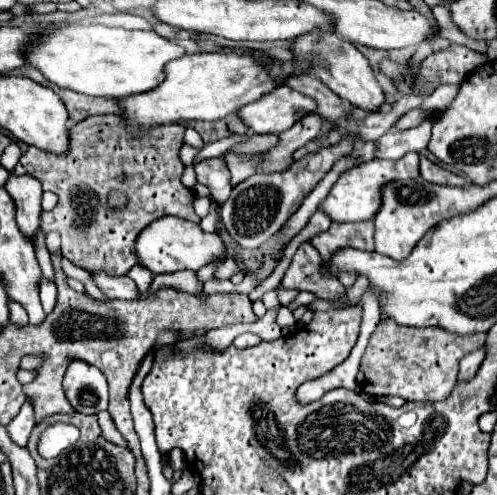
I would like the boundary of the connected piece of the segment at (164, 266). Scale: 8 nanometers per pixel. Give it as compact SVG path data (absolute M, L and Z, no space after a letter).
M164 216L154 220L148 228L140 232L136 238L136 252L142 266L152 266L154 272L176 272L176 270L200 270L206 264L212 262L224 262L230 258L228 246L224 240L214 232L204 232L198 224L176 218L176 216Z

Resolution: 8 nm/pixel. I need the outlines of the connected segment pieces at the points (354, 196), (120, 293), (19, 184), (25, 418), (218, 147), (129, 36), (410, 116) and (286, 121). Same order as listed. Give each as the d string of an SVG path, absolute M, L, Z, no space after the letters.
M408 152L400 160L370 160L360 166L350 168L344 172L334 188L330 190L328 198L322 202L322 210L334 220L334 222L360 222L360 220L370 220L378 208L382 206L382 188L388 182L394 180L416 179L420 176L418 170L418 154Z
M102 270L90 272L92 282L102 290L102 294L110 300L120 298L120 300L134 300L138 298L138 288L128 276L110 276Z
M10 174L8 184L4 186L8 194L12 196L16 204L16 222L24 236L34 244L36 234L40 230L40 200L42 200L42 188L40 182L32 176L14 176Z
M28 398L24 402L20 414L6 426L6 430L18 446L26 446L26 440L28 440L32 428L34 428L34 406L30 404L30 398Z
M228 136L228 138L224 138L224 140L218 140L218 142L212 142L212 144L208 144L206 148L202 148L200 152L198 152L198 156L194 158L194 164L198 164L198 162L202 162L202 160L208 160L208 158L214 158L214 156L220 156L220 154L224 154L226 150L231 149L234 144L238 144L238 142L242 142L242 140L246 140L247 136Z
M62 24L54 26L48 34L40 38L40 42L26 52L28 64L38 68L52 84L60 88L68 88L86 96L102 96L102 98L126 98L142 92L154 90L162 80L166 78L164 66L170 60L182 58L186 54L186 48L182 48L176 42L170 42L162 36L158 36L154 30L142 32L142 30L126 30L126 28L110 28L104 24Z
M416 108L416 110L410 110L410 112L406 112L396 124L394 124L394 128L398 128L398 130L408 130L410 128L415 127L416 125L422 124L422 116L420 116L420 110Z
M290 86L274 88L270 94L238 110L238 116L256 132L256 134L280 134L292 124L312 112L318 104L314 98L292 90Z

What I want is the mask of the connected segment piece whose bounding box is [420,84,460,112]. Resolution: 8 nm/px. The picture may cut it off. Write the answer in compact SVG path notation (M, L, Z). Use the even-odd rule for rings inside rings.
M440 84L430 96L426 96L420 104L420 110L432 112L432 108L448 108L454 100L460 84Z

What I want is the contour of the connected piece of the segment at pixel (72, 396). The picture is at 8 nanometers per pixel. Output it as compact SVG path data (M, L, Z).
M70 362L64 374L64 392L72 408L80 414L98 414L108 408L106 378L98 368L86 362Z

